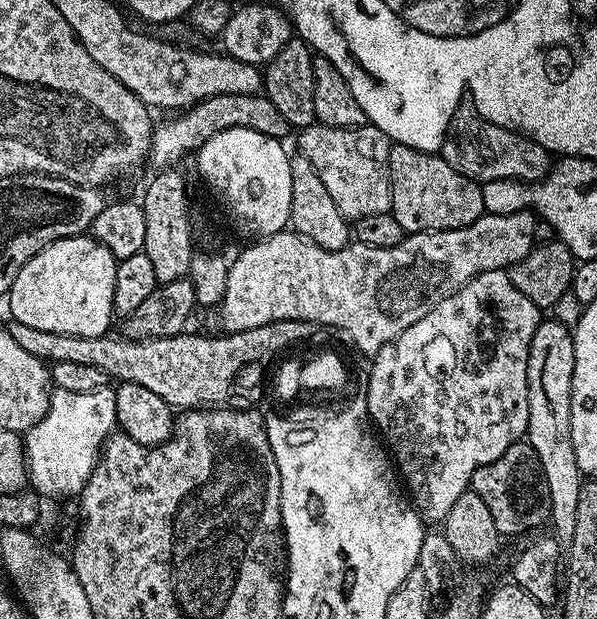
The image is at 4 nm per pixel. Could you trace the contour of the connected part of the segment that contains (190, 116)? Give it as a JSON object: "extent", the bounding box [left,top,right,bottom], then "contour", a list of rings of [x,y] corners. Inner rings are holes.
{"extent":[150,93,293,168],"contour":[[[266,93],[257,94],[218,94],[212,98],[204,98],[202,102],[192,105],[176,122],[165,126],[156,125],[153,130],[150,157],[155,158],[156,167],[167,168],[179,164],[187,153],[198,151],[217,132],[225,132],[229,128],[249,128],[252,135],[264,134],[267,138],[283,138],[292,133],[293,127],[281,116],[276,105],[272,104]]]}

